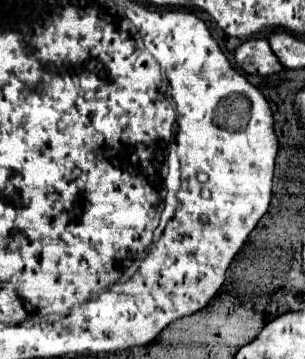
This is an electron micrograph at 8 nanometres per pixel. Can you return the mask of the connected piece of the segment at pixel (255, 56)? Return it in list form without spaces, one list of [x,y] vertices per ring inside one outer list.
[[[265,39],[243,41],[235,49],[235,63],[245,73],[255,73],[255,75],[271,75],[283,69],[279,61],[275,61],[275,55],[271,53],[271,47]]]

